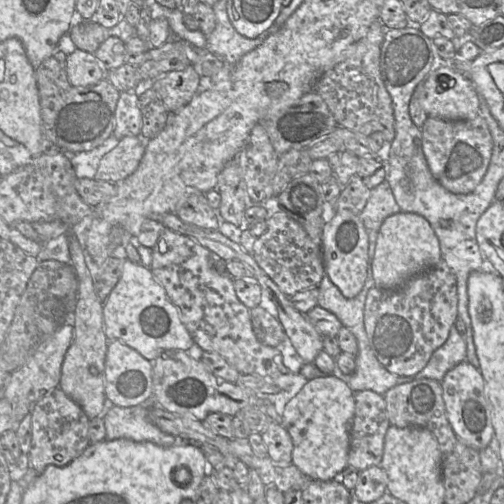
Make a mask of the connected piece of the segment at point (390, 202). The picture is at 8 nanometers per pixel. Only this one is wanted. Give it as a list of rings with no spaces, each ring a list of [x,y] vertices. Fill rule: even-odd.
[[[385,179],[370,190],[370,197],[359,216],[367,230],[379,231],[387,217],[400,211],[389,181]]]

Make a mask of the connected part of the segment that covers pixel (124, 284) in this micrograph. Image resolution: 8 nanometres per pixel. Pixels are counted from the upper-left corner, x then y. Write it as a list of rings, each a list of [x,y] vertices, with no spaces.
[[[126,258],[123,262],[120,278],[103,303],[103,329],[108,340],[120,340],[136,350],[144,358],[154,360],[167,350],[187,350],[194,341],[182,323],[179,312],[169,300],[165,289],[154,278],[150,268],[133,263]]]

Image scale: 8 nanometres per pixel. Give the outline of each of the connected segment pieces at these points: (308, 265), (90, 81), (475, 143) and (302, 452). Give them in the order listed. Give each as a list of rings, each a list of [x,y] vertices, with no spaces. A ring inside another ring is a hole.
[[[277,208],[269,210],[266,231],[256,238],[253,258],[259,267],[287,296],[318,287],[324,276],[322,247],[315,243],[305,229],[294,219]]]
[[[77,48],[66,56],[67,78],[75,87],[94,85],[105,78],[106,72],[92,53]]]
[[[481,115],[467,120],[446,120],[428,116],[422,126],[422,147],[434,178],[448,191],[468,194],[487,172],[493,149],[488,125]]]
[[[333,375],[316,377],[287,400],[282,414],[282,425],[293,442],[292,464],[312,479],[339,479],[348,466],[350,429],[355,412],[354,392]]]

